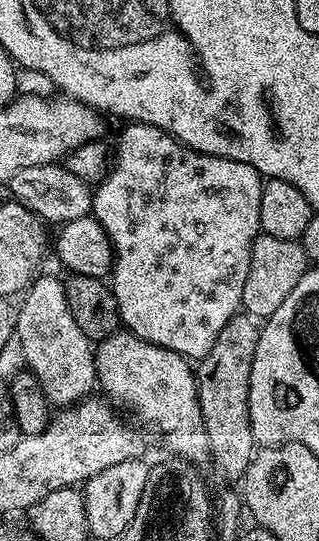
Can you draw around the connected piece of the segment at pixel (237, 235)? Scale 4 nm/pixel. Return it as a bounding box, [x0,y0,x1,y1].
[92,122,265,361]

